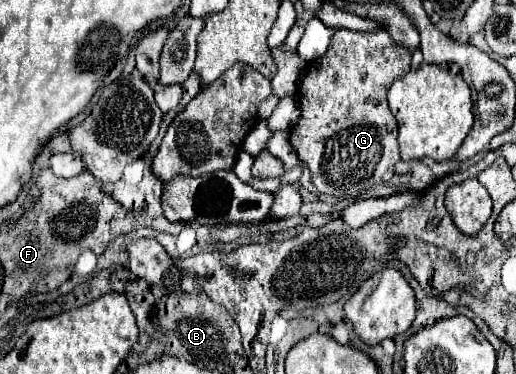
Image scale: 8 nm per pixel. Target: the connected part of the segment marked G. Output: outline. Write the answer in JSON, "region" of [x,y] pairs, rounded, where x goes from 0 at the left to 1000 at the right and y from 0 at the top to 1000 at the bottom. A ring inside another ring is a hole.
{"region":[[[651,83],[636,136],[593,174],[589,206],[578,227],[578,270],[585,313],[562,350],[562,388],[601,452],[609,500],[640,527],[694,521],[725,495],[744,495],[764,468],[764,441],[775,430],[771,398],[771,329],[760,307],[748,254],[767,211],[779,211],[795,190],[795,136],[760,115],[748,83]]]}

